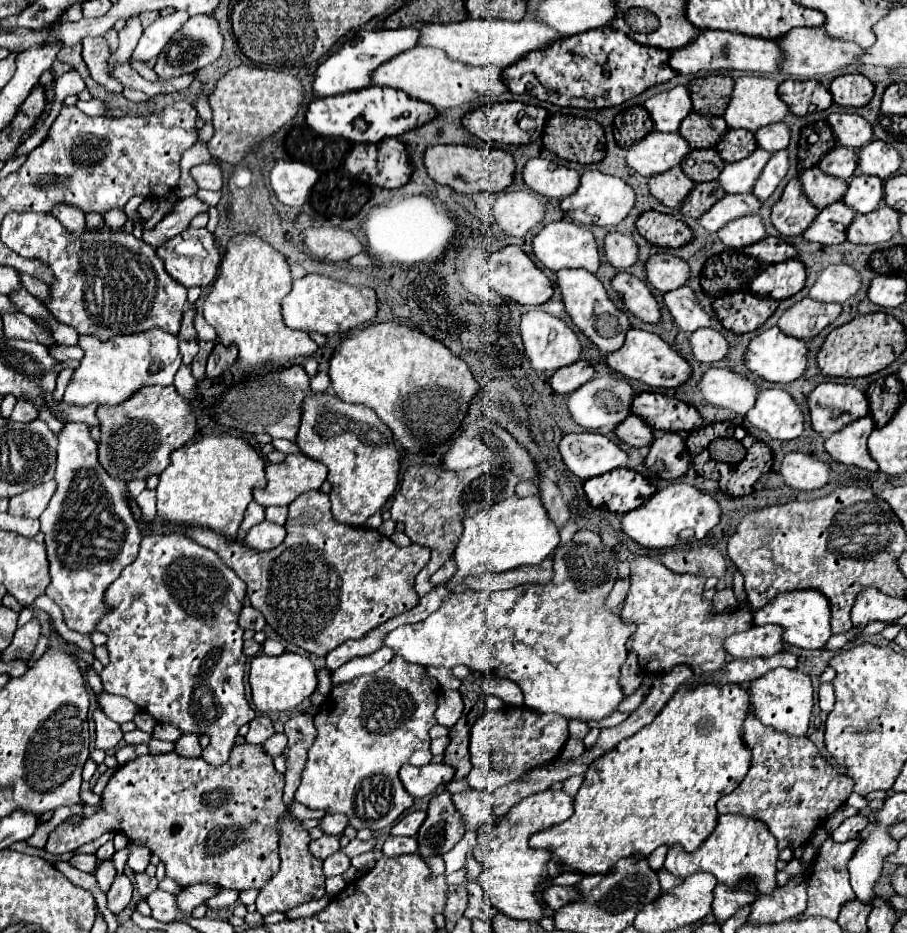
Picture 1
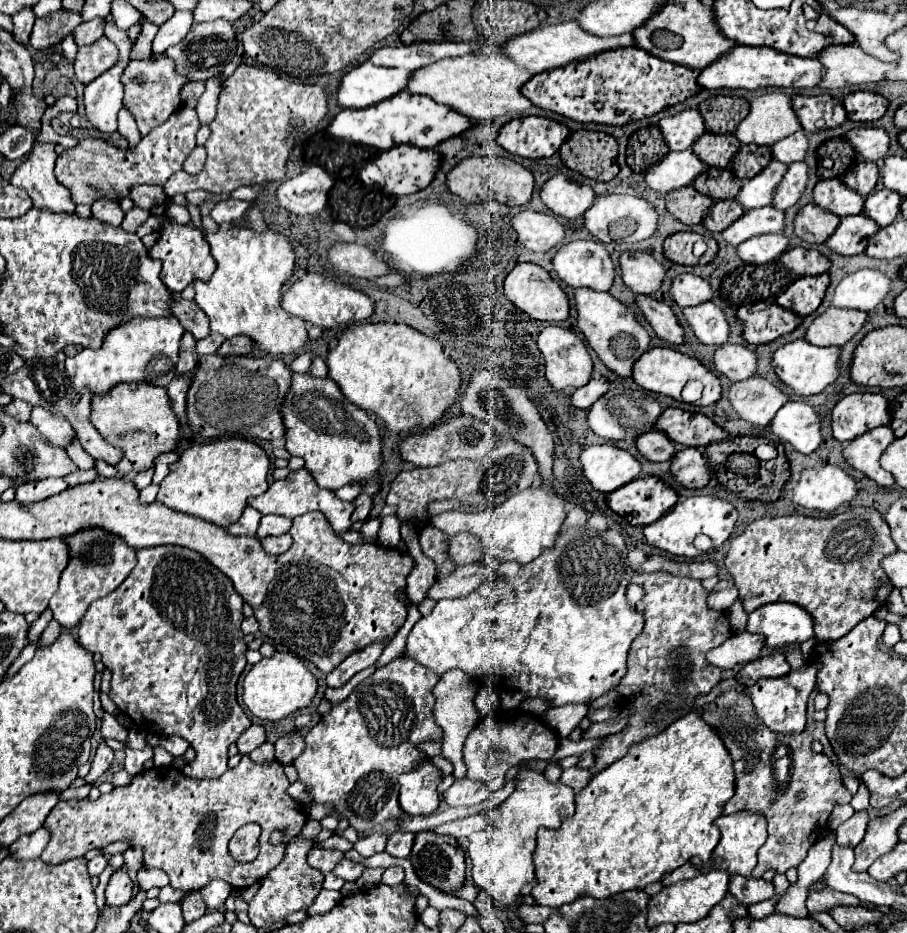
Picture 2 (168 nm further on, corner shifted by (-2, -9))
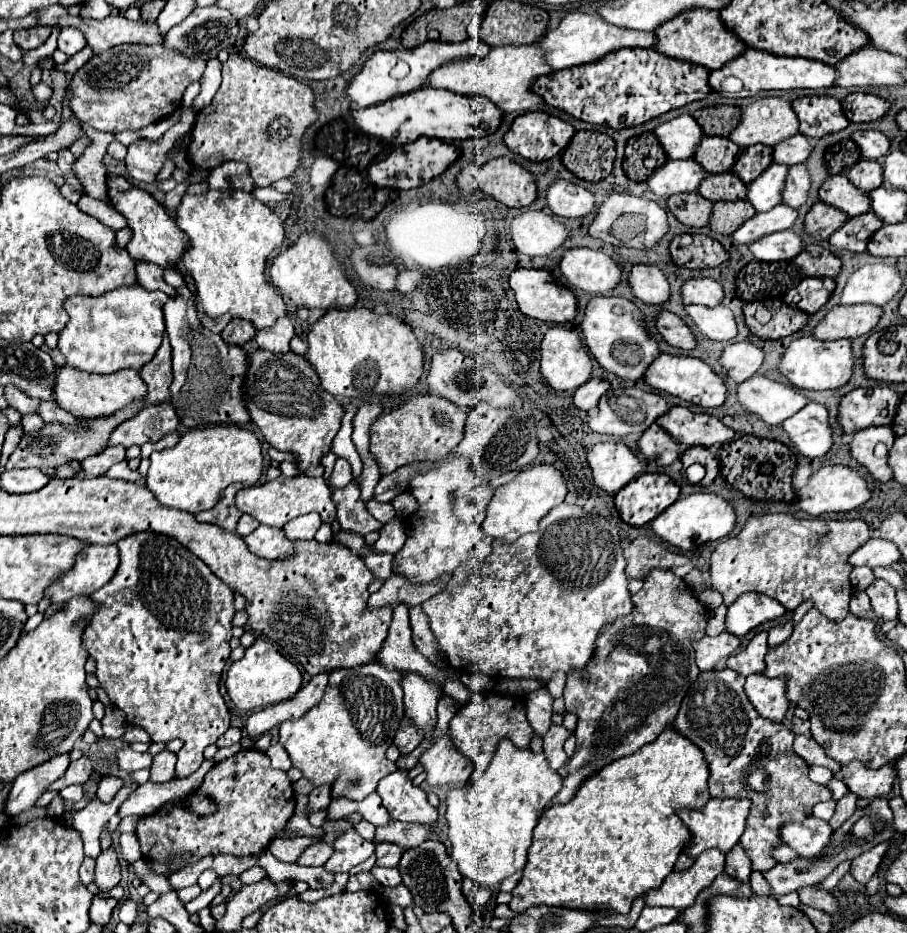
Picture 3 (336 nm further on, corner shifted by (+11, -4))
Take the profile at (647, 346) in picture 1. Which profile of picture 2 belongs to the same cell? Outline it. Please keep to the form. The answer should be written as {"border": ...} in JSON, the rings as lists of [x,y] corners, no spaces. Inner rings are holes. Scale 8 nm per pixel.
{"border":[[[652,348],[644,356],[640,356],[636,360],[636,368],[634,368],[632,378],[644,390],[664,394],[664,396],[670,396],[674,400],[682,400],[680,392],[682,392],[686,382],[700,380],[704,384],[704,394],[702,394],[702,400],[698,404],[702,404],[702,406],[710,406],[710,404],[718,402],[720,396],[722,396],[722,384],[720,384],[716,374],[712,374],[708,368],[704,368],[696,358],[692,358],[688,354],[682,354],[678,350],[670,350],[670,348]]]}

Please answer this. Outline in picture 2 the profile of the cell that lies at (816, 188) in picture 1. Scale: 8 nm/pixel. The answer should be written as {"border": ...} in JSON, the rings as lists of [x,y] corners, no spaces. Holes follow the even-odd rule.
{"border":[[[838,178],[822,180],[814,188],[814,202],[820,208],[824,208],[836,216],[860,214],[864,208],[864,200],[866,200],[864,196],[860,196],[852,188],[844,186],[842,180],[838,180]]]}

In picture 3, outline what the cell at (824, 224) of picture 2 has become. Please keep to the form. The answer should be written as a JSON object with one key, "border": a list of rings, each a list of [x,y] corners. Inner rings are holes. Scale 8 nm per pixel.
{"border":[[[815,203],[805,215],[805,233],[815,239],[829,239],[829,235],[847,221],[847,215],[831,205]]]}

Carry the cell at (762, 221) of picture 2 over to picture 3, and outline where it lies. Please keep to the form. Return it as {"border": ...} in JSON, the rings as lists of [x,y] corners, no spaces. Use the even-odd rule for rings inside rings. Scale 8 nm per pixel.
{"border":[[[781,203],[781,205],[775,205],[769,211],[755,213],[735,233],[731,233],[731,239],[735,243],[753,243],[767,233],[789,229],[795,219],[797,219],[797,209]]]}

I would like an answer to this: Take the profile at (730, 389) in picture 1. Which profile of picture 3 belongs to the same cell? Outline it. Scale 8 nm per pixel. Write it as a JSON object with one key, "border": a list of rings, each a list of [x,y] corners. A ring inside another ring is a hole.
{"border":[[[761,375],[737,385],[737,399],[749,413],[757,415],[767,425],[781,425],[783,419],[807,405],[807,399],[793,387]]]}

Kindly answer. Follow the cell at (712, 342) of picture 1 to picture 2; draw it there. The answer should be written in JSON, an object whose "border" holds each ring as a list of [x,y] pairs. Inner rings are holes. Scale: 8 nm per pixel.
{"border":[[[724,344],[714,356],[714,366],[720,374],[728,376],[732,382],[748,380],[756,374],[756,354],[746,346]]]}

